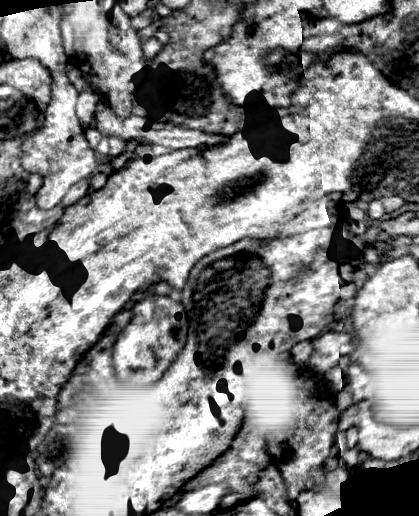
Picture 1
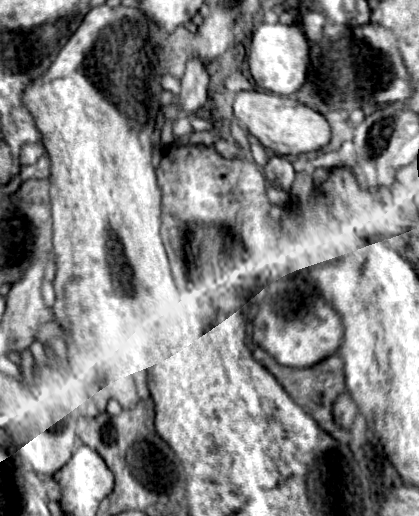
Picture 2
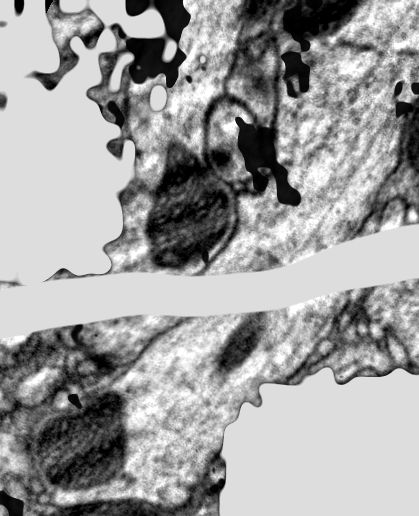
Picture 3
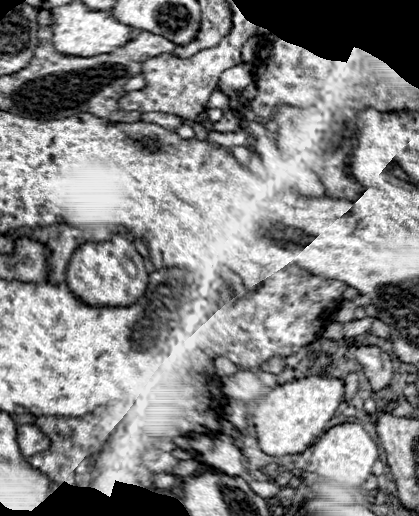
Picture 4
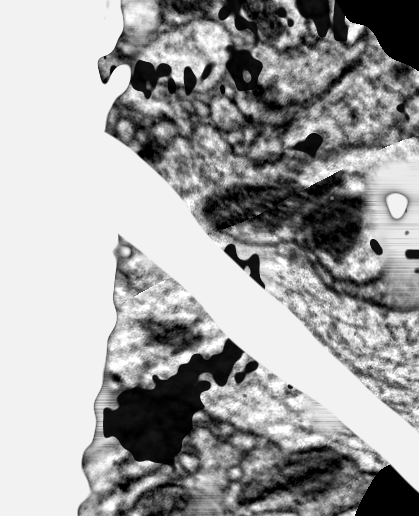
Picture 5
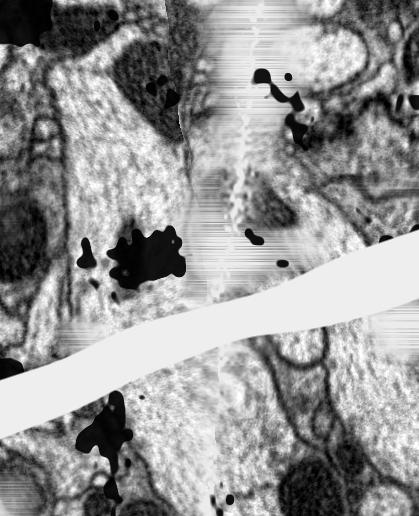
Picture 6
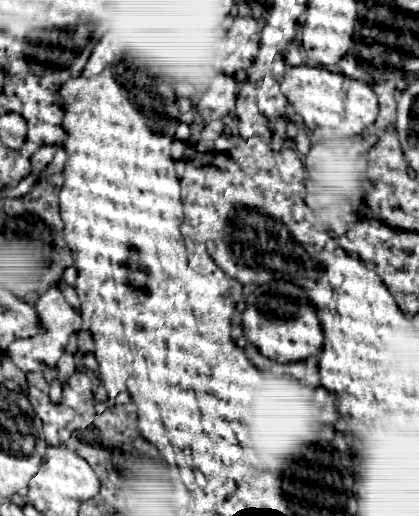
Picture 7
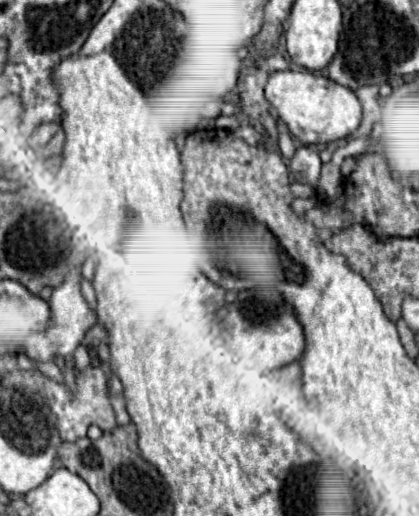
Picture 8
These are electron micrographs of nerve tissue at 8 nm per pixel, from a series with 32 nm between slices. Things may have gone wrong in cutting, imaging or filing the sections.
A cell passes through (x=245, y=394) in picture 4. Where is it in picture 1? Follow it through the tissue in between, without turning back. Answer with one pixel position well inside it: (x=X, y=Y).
(x=330, y=347)

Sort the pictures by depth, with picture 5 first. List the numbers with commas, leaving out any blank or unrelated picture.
5, 7, 8, 2, 6, 3, 1, 4

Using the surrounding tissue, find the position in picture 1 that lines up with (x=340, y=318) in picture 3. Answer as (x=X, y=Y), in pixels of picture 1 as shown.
(x=120, y=168)

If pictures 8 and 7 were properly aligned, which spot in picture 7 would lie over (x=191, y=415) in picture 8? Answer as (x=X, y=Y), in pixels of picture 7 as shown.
(x=191, y=394)

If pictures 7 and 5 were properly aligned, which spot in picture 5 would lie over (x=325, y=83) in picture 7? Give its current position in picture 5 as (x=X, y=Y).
(x=170, y=44)

